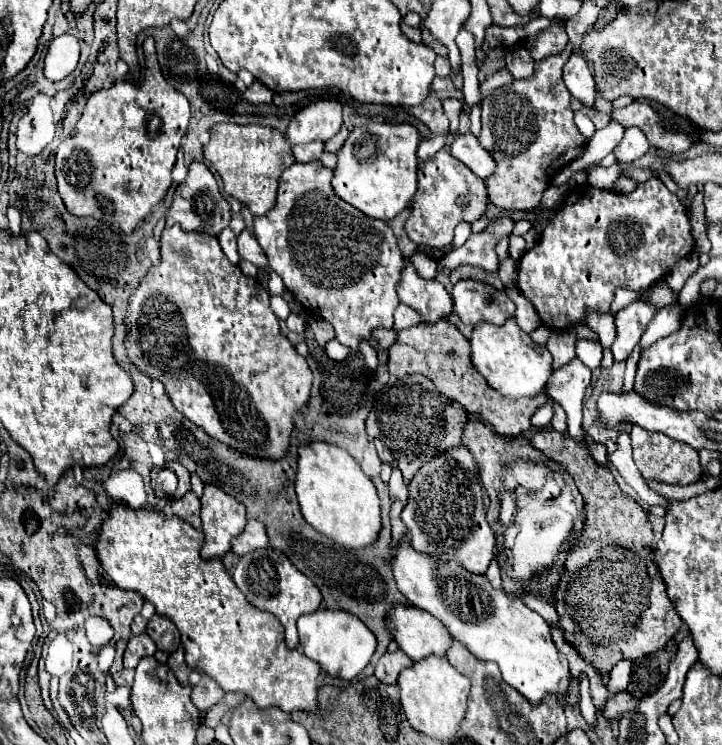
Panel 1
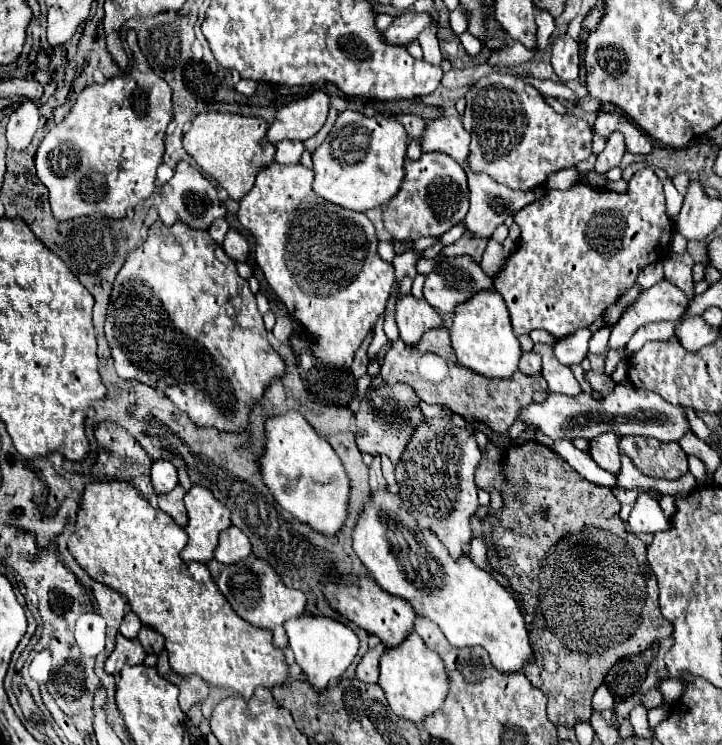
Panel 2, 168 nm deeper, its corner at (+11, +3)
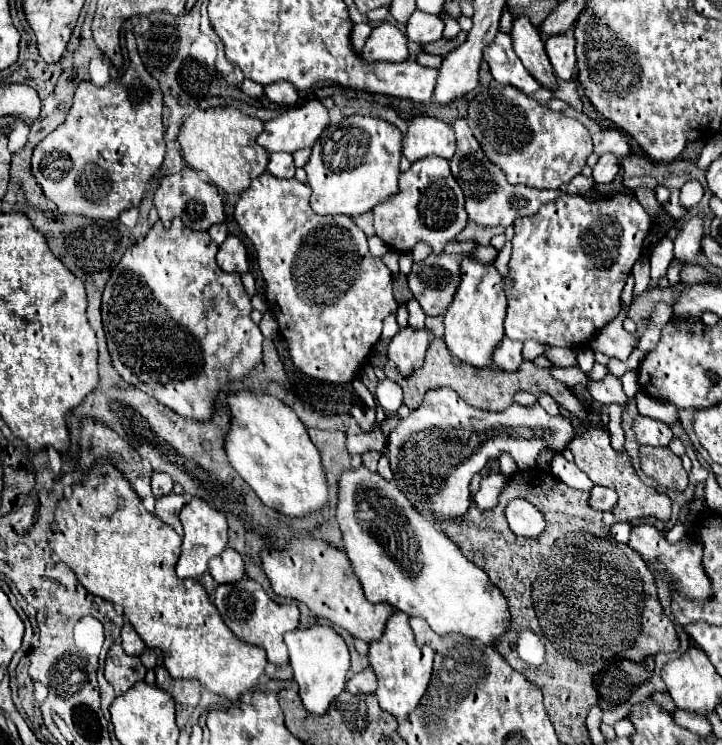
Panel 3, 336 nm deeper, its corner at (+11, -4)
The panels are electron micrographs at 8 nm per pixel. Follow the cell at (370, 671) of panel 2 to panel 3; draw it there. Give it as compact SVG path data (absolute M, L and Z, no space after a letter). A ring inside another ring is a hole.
M367 667L367 669L359 671L357 675L353 675L347 681L347 689L351 693L375 693L377 691L377 677L371 671L371 667Z

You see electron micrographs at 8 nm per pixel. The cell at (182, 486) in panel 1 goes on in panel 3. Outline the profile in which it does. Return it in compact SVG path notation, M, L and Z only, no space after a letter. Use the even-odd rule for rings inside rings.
M153 473L151 487L153 487L153 495L159 499L173 491L173 479L169 479L169 475L165 475L165 473Z

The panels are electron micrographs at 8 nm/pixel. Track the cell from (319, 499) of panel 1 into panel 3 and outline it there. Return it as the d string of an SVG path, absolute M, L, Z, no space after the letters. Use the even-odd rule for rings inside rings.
M229 395L233 425L227 435L227 455L237 473L249 483L257 497L287 517L305 517L323 511L329 501L327 477L319 449L309 439L307 427L291 407L269 395Z

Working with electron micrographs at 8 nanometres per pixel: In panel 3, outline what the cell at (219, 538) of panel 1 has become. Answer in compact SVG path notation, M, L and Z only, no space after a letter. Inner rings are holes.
M193 497L181 511L179 515L185 535L183 535L183 549L181 549L181 557L177 563L177 575L181 579L199 579L205 571L207 571L207 563L211 557L219 555L225 547L227 547L227 519L225 515L221 515L219 511L215 511L213 507L209 507L209 503L205 503L203 499Z

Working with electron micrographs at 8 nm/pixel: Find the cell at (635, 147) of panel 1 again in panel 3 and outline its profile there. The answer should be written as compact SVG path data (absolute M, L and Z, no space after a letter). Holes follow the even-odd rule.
M605 153L599 157L599 163L593 167L593 179L595 183L611 183L615 175L619 173L619 157L613 153Z

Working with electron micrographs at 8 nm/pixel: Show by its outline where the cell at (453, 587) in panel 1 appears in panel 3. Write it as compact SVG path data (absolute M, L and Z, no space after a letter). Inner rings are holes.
M365 467L345 471L339 479L337 521L343 531L347 557L371 603L389 603L409 617L423 617L437 635L461 633L479 639L487 647L495 647L509 631L511 613L499 587L493 585L487 573L475 567L441 529L437 529L433 519L419 515L395 483L387 483L379 473L371 473Z

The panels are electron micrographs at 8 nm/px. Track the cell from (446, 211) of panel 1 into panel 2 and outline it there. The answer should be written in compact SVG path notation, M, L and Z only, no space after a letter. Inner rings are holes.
M427 152L421 154L421 158L417 160L405 160L405 180L401 184L401 190L383 206L383 224L393 238L413 242L423 236L441 236L455 224L461 224L467 214L467 208L469 208L469 190L465 170L443 152Z

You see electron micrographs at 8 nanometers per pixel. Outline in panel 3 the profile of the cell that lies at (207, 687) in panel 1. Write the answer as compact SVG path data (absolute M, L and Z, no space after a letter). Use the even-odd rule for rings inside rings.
M159 665L155 669L155 675L157 675L157 685L171 693L173 699L175 699L175 707L177 707L177 727L185 727L193 709L197 707L199 703L199 697L201 697L201 683L197 681L185 681L185 679L173 679L167 669L163 665Z

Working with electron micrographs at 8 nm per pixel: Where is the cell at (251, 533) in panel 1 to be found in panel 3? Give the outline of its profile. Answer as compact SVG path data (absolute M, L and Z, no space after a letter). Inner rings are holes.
M227 547L221 555L209 561L209 573L217 583L235 583L245 577L245 561L233 547Z

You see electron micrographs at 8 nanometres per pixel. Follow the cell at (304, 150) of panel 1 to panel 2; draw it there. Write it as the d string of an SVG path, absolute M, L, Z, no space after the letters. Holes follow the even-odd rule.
M295 140L281 142L281 144L277 144L275 162L279 162L279 164L299 164L303 150L305 150L305 146L301 142L295 142Z

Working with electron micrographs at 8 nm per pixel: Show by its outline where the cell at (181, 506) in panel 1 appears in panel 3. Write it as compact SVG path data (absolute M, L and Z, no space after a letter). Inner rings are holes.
M177 493L165 495L165 497L157 499L157 503L155 503L155 515L163 523L171 525L177 535L183 535L183 527L181 527L181 521L179 521L179 513L181 513L183 505L185 505L185 499Z

